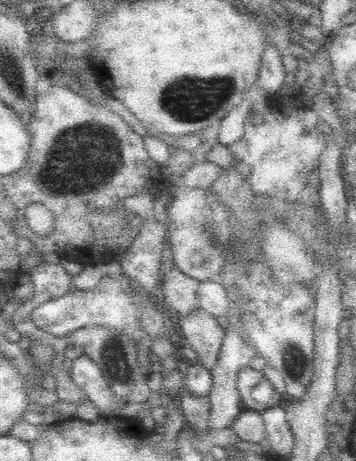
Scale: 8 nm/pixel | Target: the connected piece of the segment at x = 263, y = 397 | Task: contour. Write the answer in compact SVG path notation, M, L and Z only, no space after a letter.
M244 368L238 374L236 388L242 398L242 406L246 410L264 412L272 406L284 406L284 396L276 392L276 388L266 380L264 372Z

